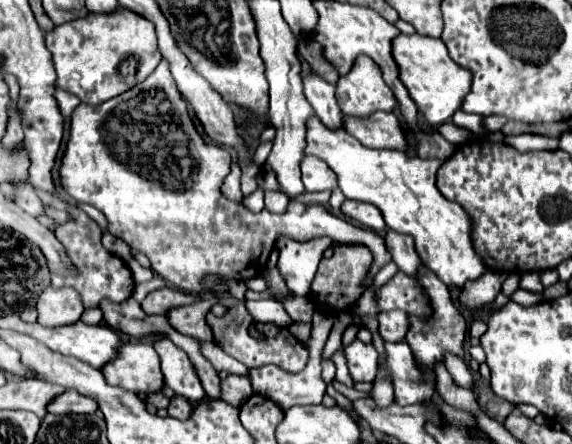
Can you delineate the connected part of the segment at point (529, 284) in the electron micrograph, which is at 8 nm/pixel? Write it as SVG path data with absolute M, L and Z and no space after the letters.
M522 272L520 274L520 288L530 290L530 292L542 292L544 286L536 284L536 272Z

